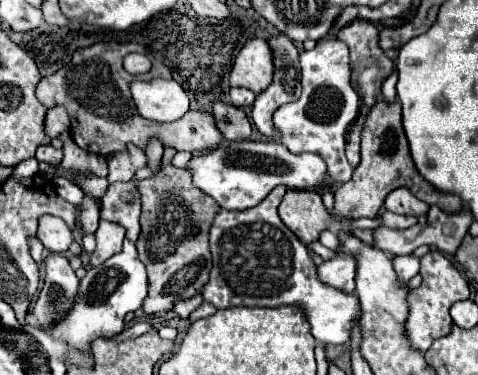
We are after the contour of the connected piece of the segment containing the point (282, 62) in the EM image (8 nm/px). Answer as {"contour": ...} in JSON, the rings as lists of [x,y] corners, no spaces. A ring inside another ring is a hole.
{"contour":[[[286,35],[270,39],[268,43],[274,51],[276,73],[272,85],[256,97],[252,107],[252,121],[264,137],[278,139],[278,131],[274,131],[272,115],[280,105],[292,103],[302,93],[300,63],[298,63],[298,51]]]}

